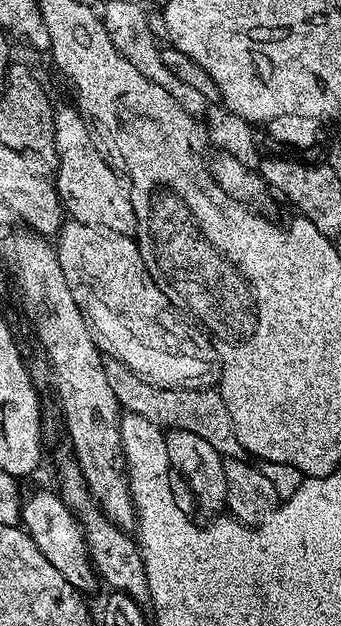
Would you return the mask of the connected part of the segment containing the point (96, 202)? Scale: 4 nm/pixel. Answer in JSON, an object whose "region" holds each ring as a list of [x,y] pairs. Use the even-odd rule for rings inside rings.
{"region":[[[72,106],[57,107],[52,121],[56,143],[55,164],[57,163],[54,187],[60,193],[60,202],[67,215],[83,224],[102,228],[105,232],[135,233],[136,215],[125,185],[117,169],[110,167],[102,158],[102,154],[98,154],[80,113]]]}

